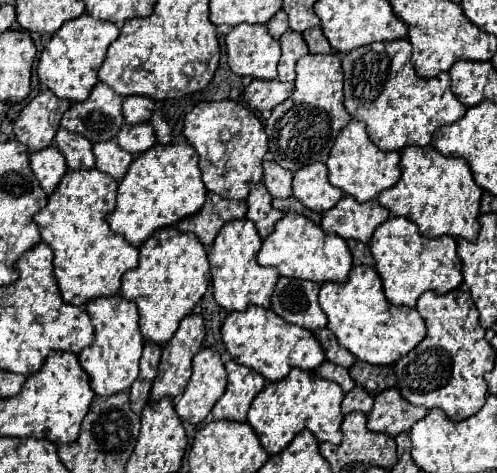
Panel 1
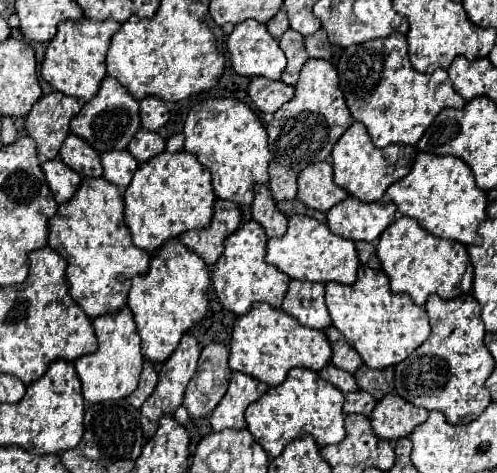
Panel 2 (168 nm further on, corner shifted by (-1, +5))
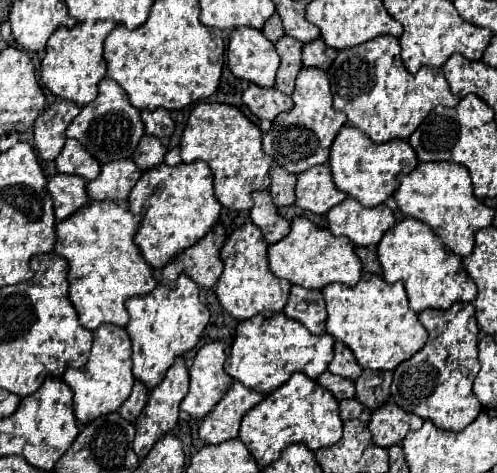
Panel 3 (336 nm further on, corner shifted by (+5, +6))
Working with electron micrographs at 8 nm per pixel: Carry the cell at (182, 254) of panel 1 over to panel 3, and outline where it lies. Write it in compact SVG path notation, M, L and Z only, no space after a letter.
M180 274L174 286L164 286L158 282L150 294L128 298L126 308L130 312L126 330L132 340L132 374L148 388L154 388L174 364L174 358L198 344L210 312L206 304L200 302L200 288L196 288L186 274Z

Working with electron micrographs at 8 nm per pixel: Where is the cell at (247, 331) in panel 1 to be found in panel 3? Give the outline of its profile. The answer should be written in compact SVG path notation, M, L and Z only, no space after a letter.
M276 312L272 316L262 316L262 314L256 314L252 316L250 320L242 320L238 326L236 326L236 336L234 336L234 342L232 342L232 350L230 350L230 356L226 358L226 372L242 382L244 386L252 388L252 390L260 390L262 394L270 394L274 392L278 386L282 386L294 372L304 372L308 378L318 378L330 364L334 356L334 338L330 334L322 334L322 336L316 336L312 334L304 324L288 318L286 314L282 312Z

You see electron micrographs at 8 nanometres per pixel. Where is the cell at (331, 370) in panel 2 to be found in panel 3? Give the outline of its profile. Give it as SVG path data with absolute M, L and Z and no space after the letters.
M324 372L318 378L318 384L324 386L326 390L330 390L334 394L336 400L344 400L344 398L354 398L354 382L348 378L340 378L332 372Z

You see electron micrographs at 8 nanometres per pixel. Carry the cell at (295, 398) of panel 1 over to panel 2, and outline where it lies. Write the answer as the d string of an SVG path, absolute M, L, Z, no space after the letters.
M292 369L286 381L278 387L270 387L268 393L246 409L246 423L252 437L264 447L268 457L278 457L284 447L302 435L312 435L318 445L340 443L344 431L344 395L336 387L330 387L318 373L310 369Z

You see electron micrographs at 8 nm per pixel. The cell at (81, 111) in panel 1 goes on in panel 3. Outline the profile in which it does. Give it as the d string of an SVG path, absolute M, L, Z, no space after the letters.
M104 78L98 84L96 100L82 106L80 114L72 120L72 124L66 130L68 138L76 138L102 164L110 160L130 158L142 134L144 134L144 124L140 120L140 110L130 104L126 92L112 78Z

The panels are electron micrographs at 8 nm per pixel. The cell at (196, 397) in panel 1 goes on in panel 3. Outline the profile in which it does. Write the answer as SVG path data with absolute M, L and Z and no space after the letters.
M224 342L204 344L190 368L190 390L180 402L180 410L192 418L204 418L214 404L228 392L232 378L224 372L224 360L230 348Z

